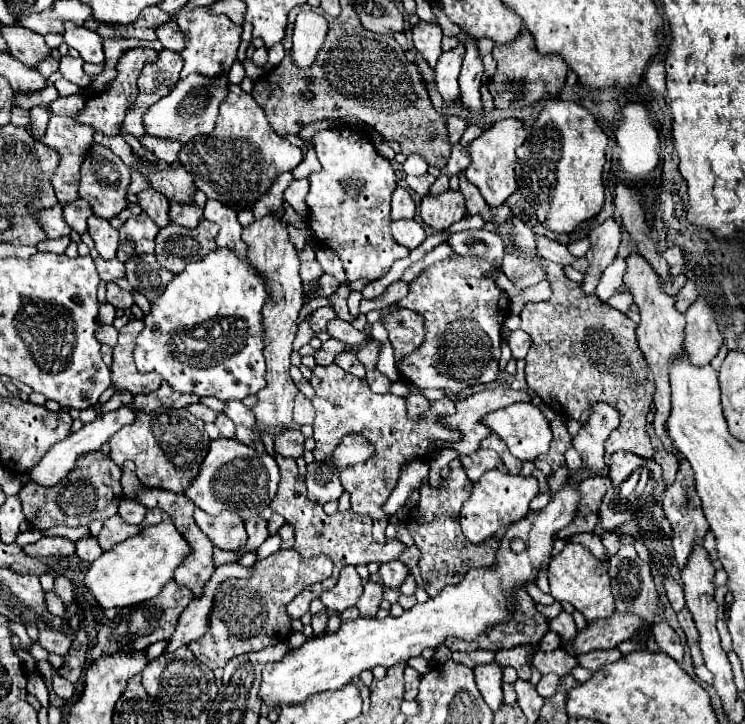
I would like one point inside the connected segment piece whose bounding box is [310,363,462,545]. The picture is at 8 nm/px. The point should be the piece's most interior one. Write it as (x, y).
(344, 404)

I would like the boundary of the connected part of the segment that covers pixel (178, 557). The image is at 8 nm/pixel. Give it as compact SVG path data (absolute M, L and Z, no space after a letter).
M162 521L152 527L144 527L138 535L104 551L88 569L84 583L94 593L96 601L104 609L130 607L160 595L164 585L174 579L174 571L190 557L192 547L186 537L178 533L172 521Z

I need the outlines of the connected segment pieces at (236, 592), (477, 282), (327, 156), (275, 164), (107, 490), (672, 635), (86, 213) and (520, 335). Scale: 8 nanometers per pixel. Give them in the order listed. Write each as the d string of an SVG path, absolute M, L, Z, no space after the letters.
M280 549L266 559L260 559L254 565L254 575L250 579L230 579L230 583L222 583L222 591L218 591L214 599L214 611L210 615L210 631L202 635L202 639L190 643L188 647L194 651L200 663L208 665L210 669L218 669L218 667L224 667L234 655L248 653L248 651L260 651L262 647L286 641L292 631L290 627L292 619L286 613L286 605L308 585L328 579L330 575L332 575L332 563L324 555L314 557L314 559L302 559L294 549Z
M450 255L448 259L426 267L410 283L410 293L400 299L400 305L424 315L426 339L422 347L414 351L414 355L408 355L408 359L402 359L402 363L398 365L408 381L418 385L420 389L444 389L448 393L460 393L468 387L490 383L496 379L500 361L500 331L510 315L510 297L490 277L496 271L498 269L494 269L486 259Z
M348 127L316 133L314 149L322 171L308 177L310 193L306 205L310 209L308 225L312 233L322 245L338 253L350 281L384 277L394 261L410 253L390 233L390 199L396 189L396 175L390 161L378 155L368 137Z
M228 85L228 97L220 103L216 127L210 135L196 135L180 151L180 163L194 175L194 183L208 199L230 203L236 211L252 207L282 171L292 171L302 161L302 151L276 135L264 109L238 85Z
M92 451L92 453L80 455L76 461L76 467L72 467L60 483L52 487L28 483L22 487L18 497L24 505L24 515L32 529L46 531L54 525L80 527L80 525L90 525L96 519L106 521L112 515L116 515L118 505L124 499L120 477L122 477L122 471L110 459L110 455L102 451Z
M666 621L656 623L656 625L652 627L652 631L654 631L654 637L656 637L658 647L660 647L664 653L672 655L676 661L682 661L682 657L684 657L684 645L682 645L678 633L676 633Z
M76 199L74 203L68 203L64 207L64 221L72 227L72 231L84 235L88 231L88 217L94 215L90 203L86 203L84 199Z
M516 329L516 331L512 331L512 335L510 335L510 339L508 339L508 345L510 345L512 355L514 355L516 359L524 359L524 357L526 357L526 351L528 351L530 345L532 345L532 337L530 337L526 331Z

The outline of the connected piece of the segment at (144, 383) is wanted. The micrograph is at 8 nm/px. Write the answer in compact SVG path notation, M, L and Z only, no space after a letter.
M130 319L120 331L118 331L118 345L114 347L114 363L110 367L112 371L112 383L116 391L126 389L132 395L138 393L152 393L158 391L162 377L158 373L142 373L136 369L134 363L134 347L136 337L144 329L142 319Z

